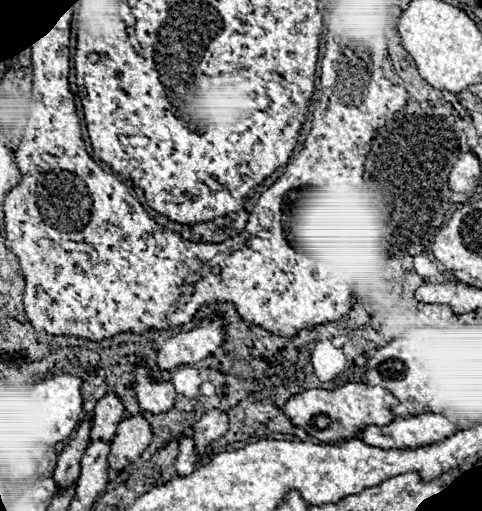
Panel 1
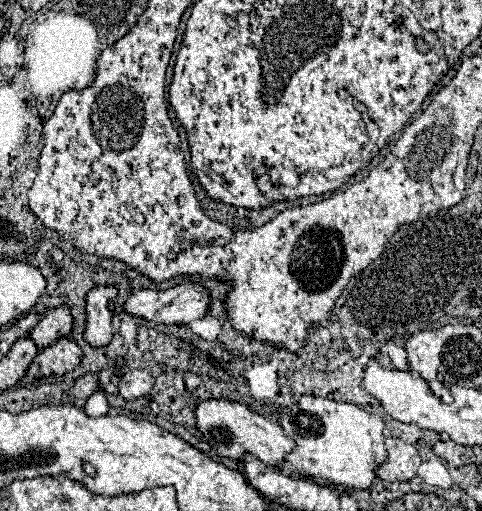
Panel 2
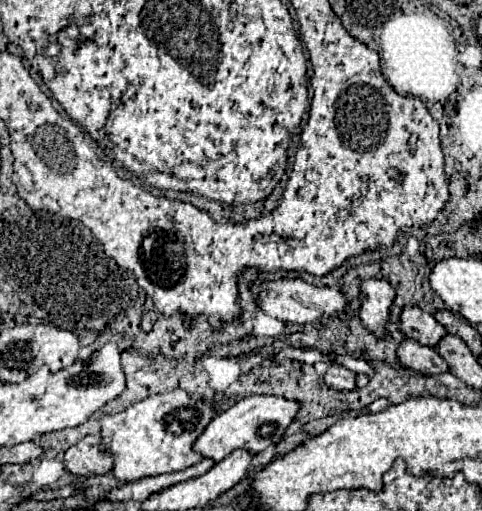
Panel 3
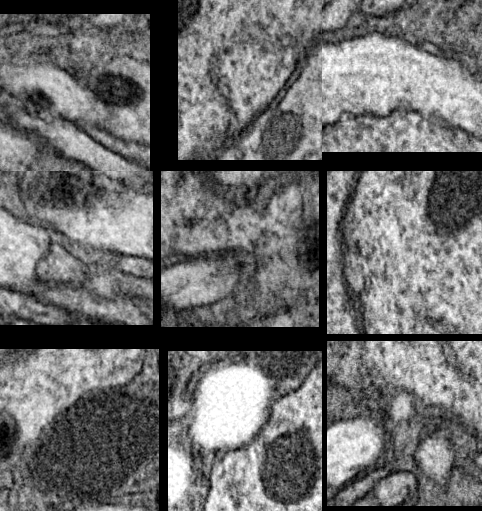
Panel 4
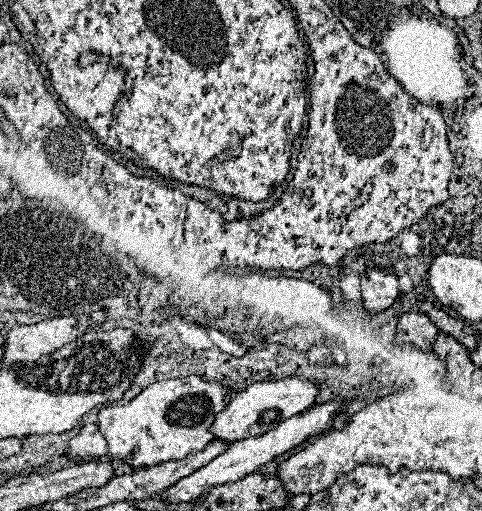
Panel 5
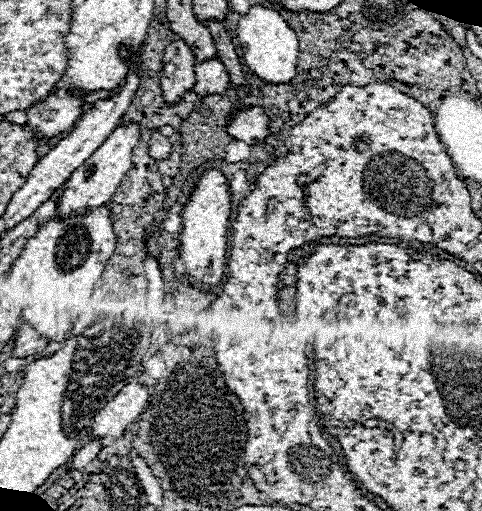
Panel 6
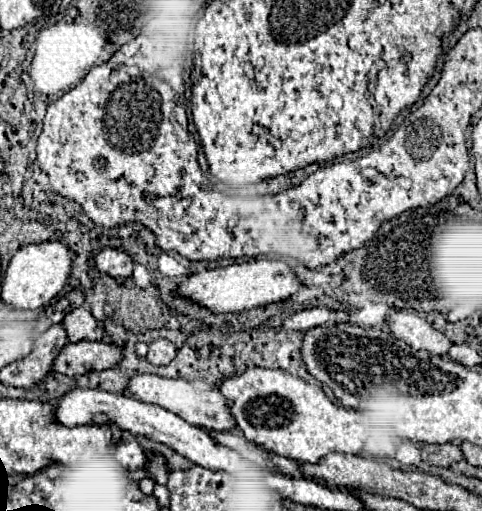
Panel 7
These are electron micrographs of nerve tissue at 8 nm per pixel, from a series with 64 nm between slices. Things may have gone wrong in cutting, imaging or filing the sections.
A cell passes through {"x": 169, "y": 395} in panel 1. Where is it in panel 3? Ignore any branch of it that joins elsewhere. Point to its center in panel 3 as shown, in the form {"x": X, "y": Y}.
{"x": 377, "y": 296}

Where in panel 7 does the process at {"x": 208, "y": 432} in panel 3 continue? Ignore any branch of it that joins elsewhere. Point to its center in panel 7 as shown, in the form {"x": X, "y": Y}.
{"x": 211, "y": 411}

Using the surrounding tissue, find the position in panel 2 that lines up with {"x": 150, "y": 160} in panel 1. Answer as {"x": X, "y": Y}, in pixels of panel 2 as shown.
{"x": 210, "y": 127}

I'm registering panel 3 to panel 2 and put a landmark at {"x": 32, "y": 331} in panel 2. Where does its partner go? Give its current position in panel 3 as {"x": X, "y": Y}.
{"x": 449, "y": 331}

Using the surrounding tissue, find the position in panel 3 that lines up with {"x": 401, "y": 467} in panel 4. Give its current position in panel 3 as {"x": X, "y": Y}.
{"x": 407, "y": 302}

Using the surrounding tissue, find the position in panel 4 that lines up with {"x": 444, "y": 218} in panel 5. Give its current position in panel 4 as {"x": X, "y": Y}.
{"x": 372, "y": 378}

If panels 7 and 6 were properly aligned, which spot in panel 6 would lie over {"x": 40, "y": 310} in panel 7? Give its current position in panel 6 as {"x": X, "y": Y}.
{"x": 234, "y": 46}

